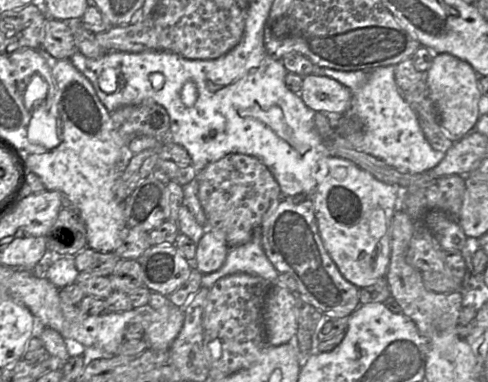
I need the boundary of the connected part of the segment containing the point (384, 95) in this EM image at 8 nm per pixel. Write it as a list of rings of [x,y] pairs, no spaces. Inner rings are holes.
[[[395,65],[382,66],[370,71],[367,82],[359,89],[352,91],[352,102],[345,117],[353,117],[360,125],[361,131],[343,135],[353,148],[374,156],[402,172],[425,173],[435,168],[444,159],[445,153],[431,147],[419,123],[417,114],[404,99],[395,80]]]

